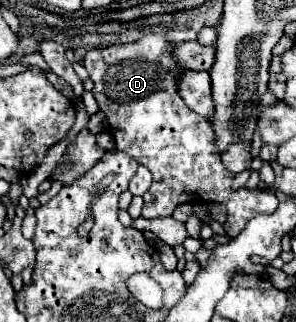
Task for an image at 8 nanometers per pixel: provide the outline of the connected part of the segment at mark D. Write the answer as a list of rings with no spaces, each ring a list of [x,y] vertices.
[[[149,33],[129,45],[91,49],[85,55],[85,69],[95,83],[91,93],[99,111],[107,117],[115,147],[145,165],[153,175],[153,185],[143,195],[145,219],[169,217],[181,203],[221,203],[227,207],[225,233],[237,237],[259,209],[261,213],[273,213],[279,201],[265,189],[231,189],[235,175],[223,167],[215,153],[215,133],[209,121],[187,109],[175,91],[175,81],[179,81],[183,69],[171,57],[173,47],[161,33]]]

